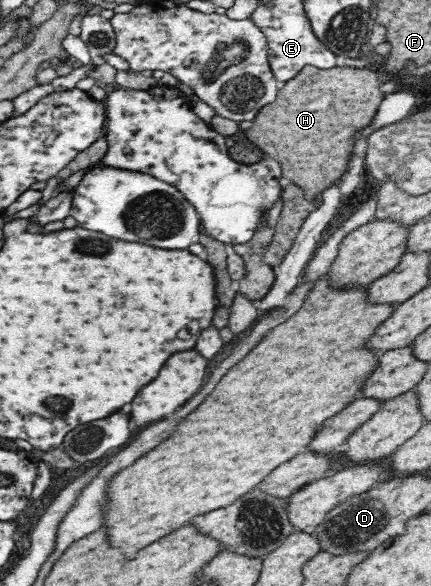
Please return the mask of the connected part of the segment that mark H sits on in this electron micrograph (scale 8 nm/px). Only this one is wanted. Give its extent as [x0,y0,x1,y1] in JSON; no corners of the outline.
[246,66,385,199]

